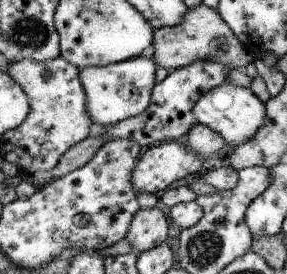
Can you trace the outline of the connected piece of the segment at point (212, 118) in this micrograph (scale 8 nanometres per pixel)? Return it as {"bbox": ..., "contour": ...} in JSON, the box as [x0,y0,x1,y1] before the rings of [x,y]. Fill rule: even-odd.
{"bbox":[195,83,265,149],"contour":[[[231,83],[212,88],[206,92],[195,104],[196,119],[202,125],[207,125],[224,138],[227,149],[248,143],[264,126],[265,105],[251,90],[245,87],[233,86]]]}

